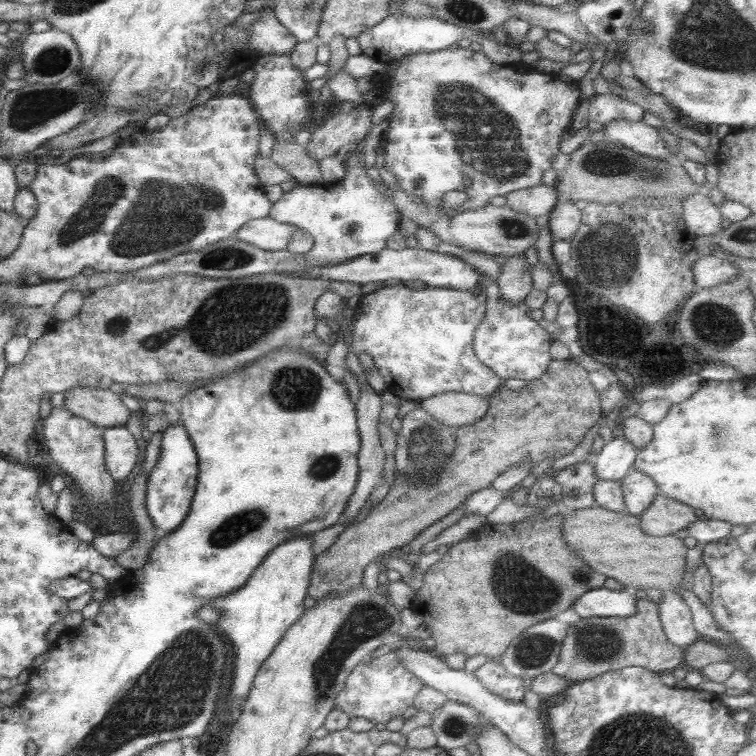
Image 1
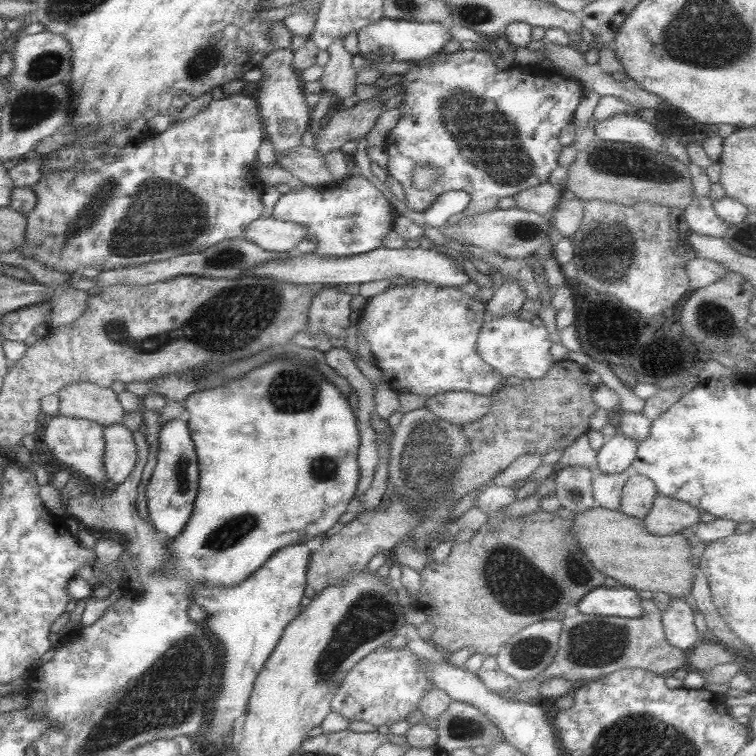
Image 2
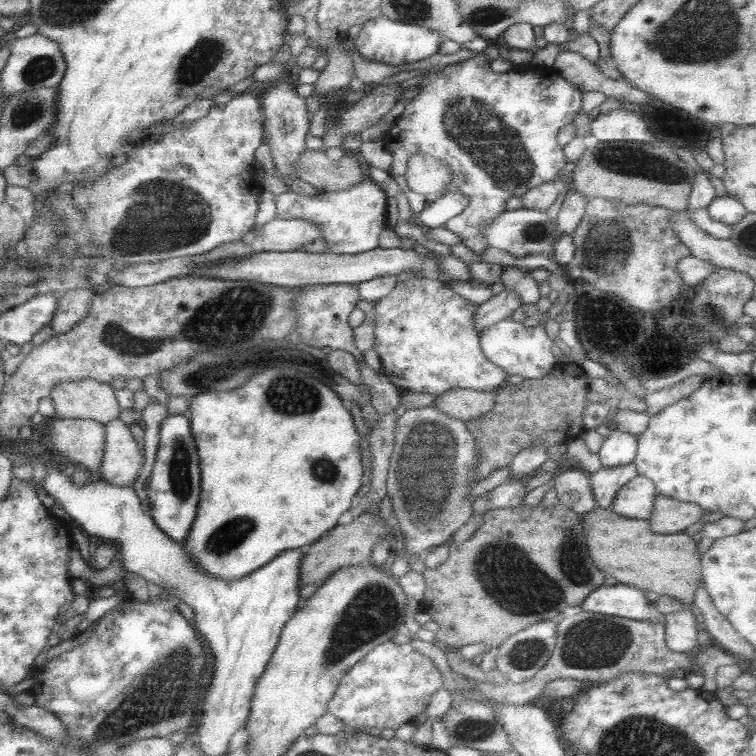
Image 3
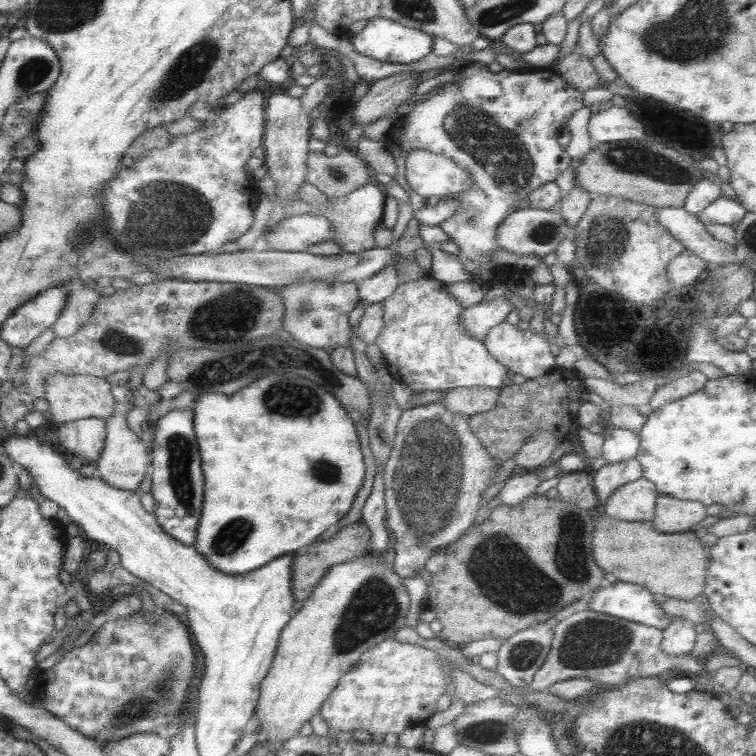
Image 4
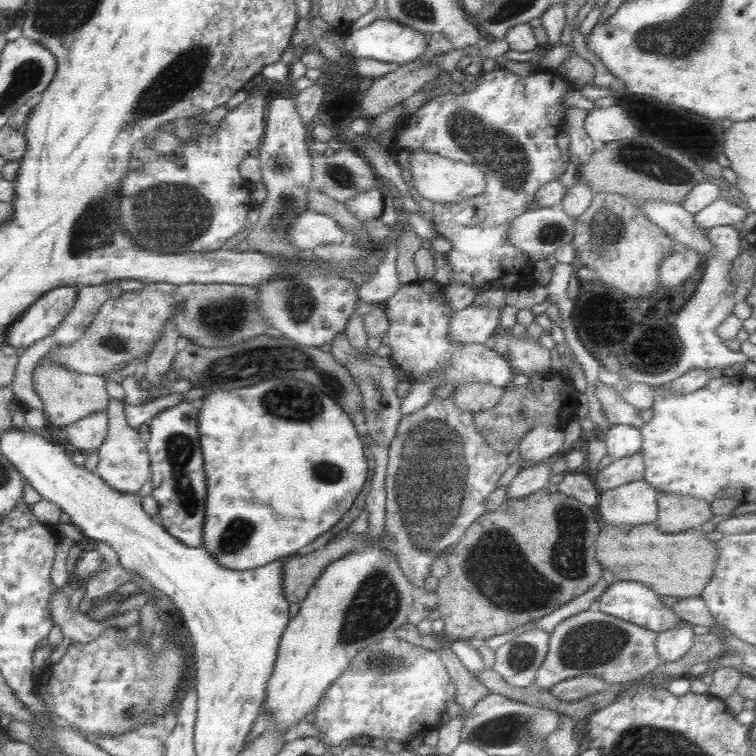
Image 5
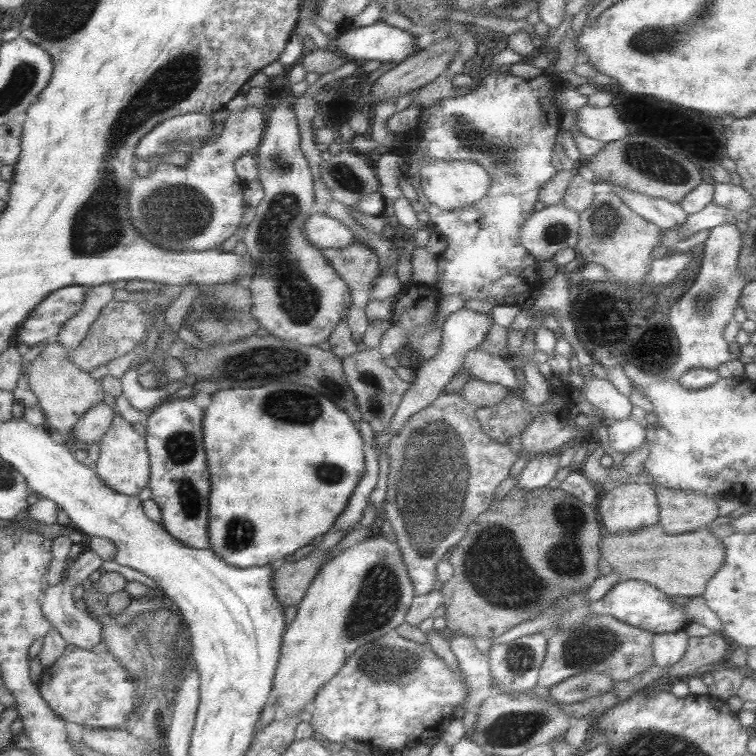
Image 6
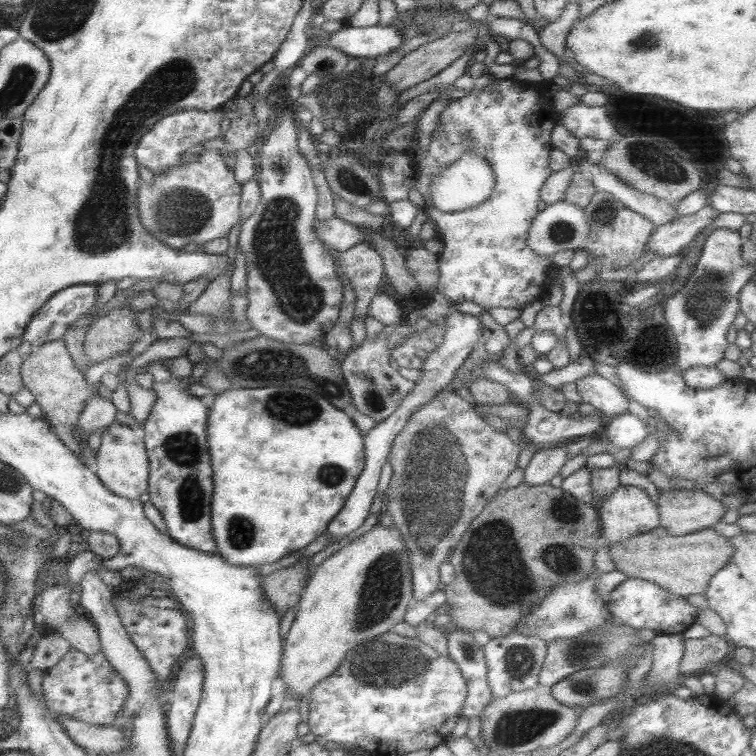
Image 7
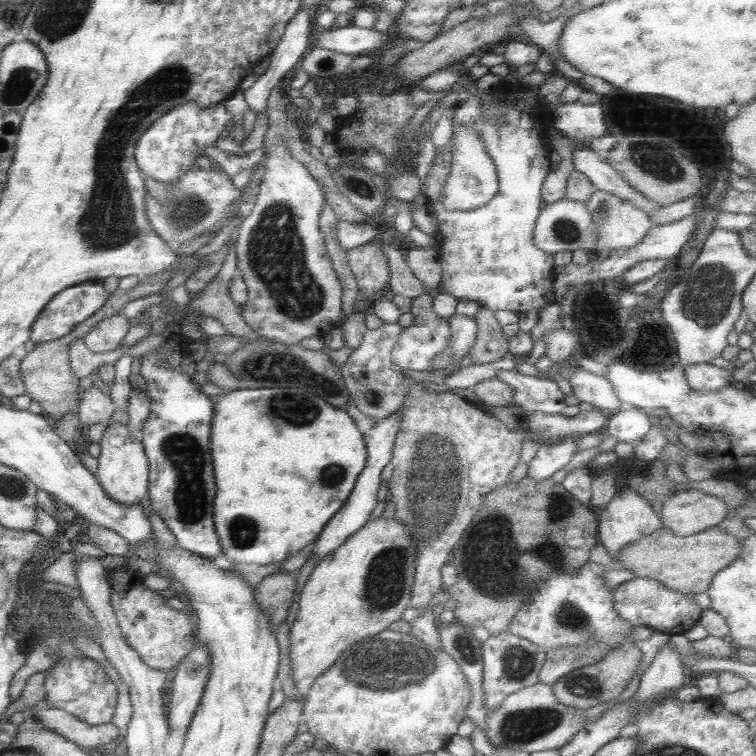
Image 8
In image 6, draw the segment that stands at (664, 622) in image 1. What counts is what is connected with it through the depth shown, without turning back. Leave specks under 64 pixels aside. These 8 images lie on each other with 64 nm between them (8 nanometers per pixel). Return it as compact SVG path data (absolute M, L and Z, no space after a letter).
M686 629L676 632L655 634L653 636L653 659L656 666L668 668L676 664L688 646L689 636Z

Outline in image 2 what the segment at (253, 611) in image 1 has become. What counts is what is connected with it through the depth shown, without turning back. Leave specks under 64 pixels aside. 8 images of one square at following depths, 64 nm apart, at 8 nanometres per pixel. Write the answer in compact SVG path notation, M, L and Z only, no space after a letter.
M305 543L285 546L283 549L276 550L259 569L256 569L246 580L236 586L199 584L195 587L195 592L191 596L193 603L202 606L208 612L208 618L202 624L212 640L217 642L217 649L222 654L222 668L224 670L220 691L218 691L217 697L212 698L214 709L210 709L210 712L214 714L214 717L209 724L209 730L204 732L207 746L217 748L217 743L233 731L234 720L246 714L247 702L251 697L257 674L276 648L288 623L300 614L302 609L300 602L305 595L310 558L311 552Z

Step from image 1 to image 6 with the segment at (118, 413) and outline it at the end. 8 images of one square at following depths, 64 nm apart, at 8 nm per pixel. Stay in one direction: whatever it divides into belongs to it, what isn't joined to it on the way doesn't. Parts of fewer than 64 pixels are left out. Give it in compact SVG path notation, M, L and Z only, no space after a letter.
M51 340L45 349L28 366L28 384L40 406L45 425L60 442L75 451L78 447L73 440L73 426L95 406L104 402L104 390L100 381L90 377L90 373L80 370L69 360L68 351L56 340Z

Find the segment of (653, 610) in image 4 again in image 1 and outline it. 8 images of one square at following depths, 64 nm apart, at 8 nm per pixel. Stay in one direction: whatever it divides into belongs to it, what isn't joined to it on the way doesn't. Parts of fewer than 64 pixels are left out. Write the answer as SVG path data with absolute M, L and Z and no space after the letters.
M602 586L579 596L571 609L578 618L624 618L634 614L637 599L629 588L615 591Z

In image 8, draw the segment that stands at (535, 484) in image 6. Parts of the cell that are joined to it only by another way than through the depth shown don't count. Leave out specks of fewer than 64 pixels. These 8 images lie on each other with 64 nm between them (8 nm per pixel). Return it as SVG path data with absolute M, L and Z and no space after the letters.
M566 436L554 444L540 445L534 458L527 464L527 477L534 482L550 479L578 452L577 442L578 437Z

